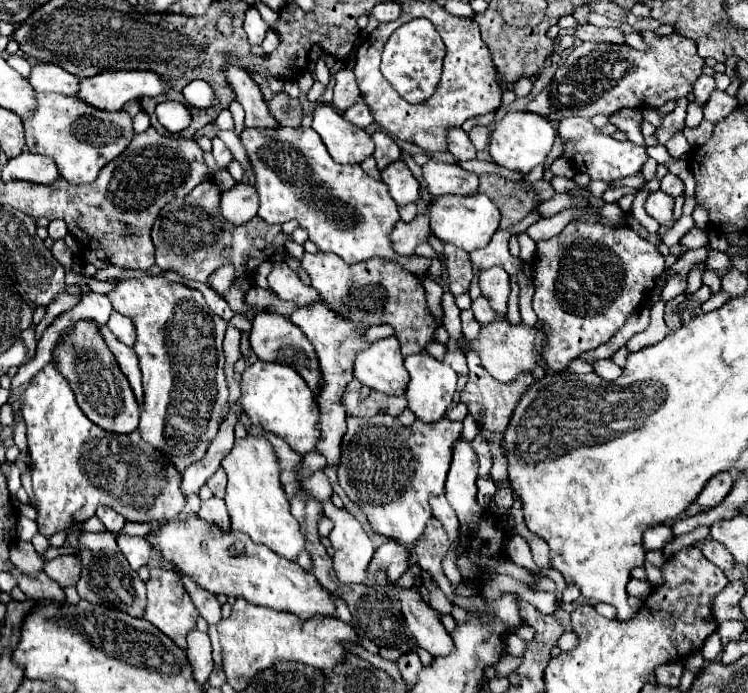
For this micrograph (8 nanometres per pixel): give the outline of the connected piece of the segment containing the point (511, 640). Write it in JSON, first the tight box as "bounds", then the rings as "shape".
{"bounds":[507,633,526,657],"shape":[[[514,633],[507,637],[507,653],[516,657],[521,656],[525,651],[526,643]]]}

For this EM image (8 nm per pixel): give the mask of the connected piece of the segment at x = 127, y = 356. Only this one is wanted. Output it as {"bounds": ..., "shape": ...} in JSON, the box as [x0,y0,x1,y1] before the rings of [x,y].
{"bounds":[99,326,143,404],"shape":[[[99,326],[99,328],[101,328],[101,334],[103,334],[107,346],[109,346],[111,352],[115,354],[115,358],[117,358],[117,362],[119,362],[119,366],[121,366],[121,372],[127,376],[127,380],[129,380],[129,384],[131,384],[135,396],[137,396],[137,402],[143,404],[143,388],[141,388],[139,358],[135,356],[135,350],[129,348],[129,346],[125,346],[125,344],[121,344],[121,342],[109,332],[107,326]]]}

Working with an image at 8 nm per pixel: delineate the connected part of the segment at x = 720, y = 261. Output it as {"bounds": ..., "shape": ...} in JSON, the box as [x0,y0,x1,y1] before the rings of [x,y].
{"bounds":[707,246,731,272],"shape":[[[707,246],[707,250],[709,250],[709,256],[707,256],[707,268],[719,270],[719,272],[725,272],[725,270],[731,268],[731,262],[729,262],[727,254],[723,254],[723,252],[719,252],[719,250],[713,250],[713,248],[709,248],[709,246]]]}

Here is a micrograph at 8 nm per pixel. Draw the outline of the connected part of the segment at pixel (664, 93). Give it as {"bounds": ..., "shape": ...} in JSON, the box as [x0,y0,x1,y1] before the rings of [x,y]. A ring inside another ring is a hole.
{"bounds":[527,30,703,122],"shape":[[[651,30],[641,32],[647,50],[635,50],[627,44],[595,44],[595,42],[579,42],[575,44],[573,52],[565,58],[565,62],[559,66],[555,72],[555,78],[551,84],[547,84],[529,104],[527,110],[535,112],[551,122],[559,122],[567,116],[583,116],[591,118],[595,114],[611,116],[613,112],[621,108],[635,108],[635,110],[645,110],[645,108],[659,108],[667,100],[673,98],[683,98],[693,90],[693,84],[697,78],[703,74],[703,58],[697,56],[697,46],[693,40],[689,40],[679,33],[667,36],[659,36]]]}

